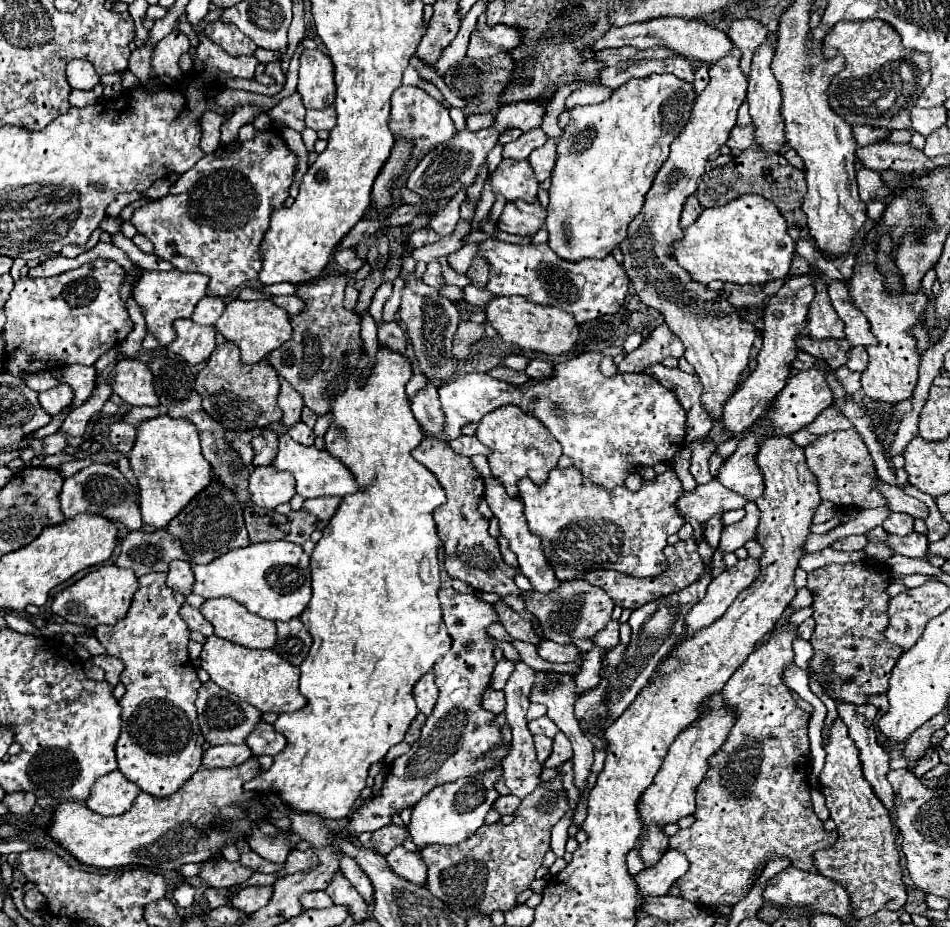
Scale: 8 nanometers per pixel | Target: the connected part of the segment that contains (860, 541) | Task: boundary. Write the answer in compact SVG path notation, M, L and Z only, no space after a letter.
M860 534L860 536L850 536L844 540L838 540L832 548L834 550L844 550L844 552L852 552L852 550L864 550L864 546L868 544L868 536Z

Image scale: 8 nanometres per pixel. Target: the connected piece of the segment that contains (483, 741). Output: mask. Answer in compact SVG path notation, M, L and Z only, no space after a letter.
M442 588L438 598L448 634L454 640L450 652L432 668L440 690L438 702L422 728L422 736L416 740L410 752L392 762L380 796L368 800L354 812L348 826L342 830L346 836L374 832L388 826L392 822L392 814L398 814L402 808L412 808L434 786L470 776L474 772L490 770L496 758L502 760L508 754L508 746L502 746L492 756L482 758L484 752L500 742L500 728L494 724L494 714L480 706L482 692L488 686L490 674L496 666L492 658L494 646L484 630L488 624L498 620L498 614L490 604L480 602L474 594L460 594L454 588Z

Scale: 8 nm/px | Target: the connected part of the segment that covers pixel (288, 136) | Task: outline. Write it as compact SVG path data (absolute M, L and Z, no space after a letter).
M284 126L280 132L282 132L282 138L284 138L284 142L288 144L288 148L294 150L294 152L298 154L298 158L300 158L300 162L298 162L298 172L296 172L296 180L294 180L294 184L292 184L292 188L290 188L290 196L296 198L300 180L302 180L306 168L308 168L308 152L306 152L306 146L304 146L304 142L302 142L300 132L296 132L294 128L288 128L288 126Z

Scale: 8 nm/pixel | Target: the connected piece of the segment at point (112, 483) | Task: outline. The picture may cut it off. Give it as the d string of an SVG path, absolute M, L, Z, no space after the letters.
M92 464L82 468L74 476L66 478L60 492L60 504L66 518L74 518L78 514L92 514L92 516L104 516L114 524L124 524L128 530L140 530L142 526L138 490L112 464Z

